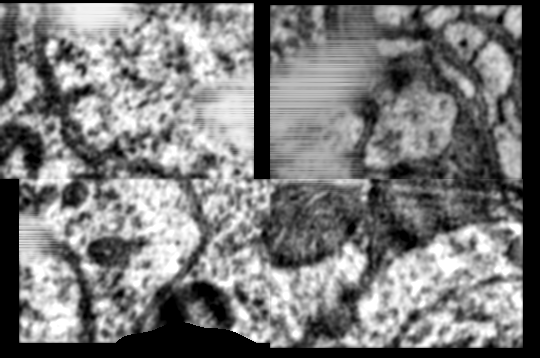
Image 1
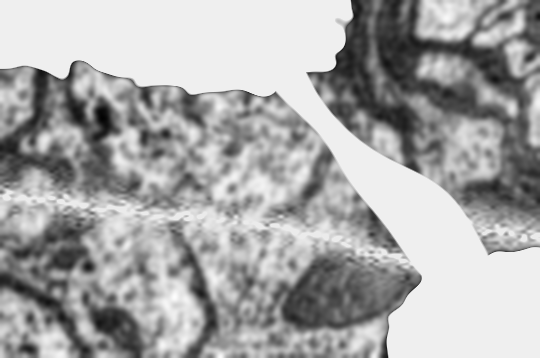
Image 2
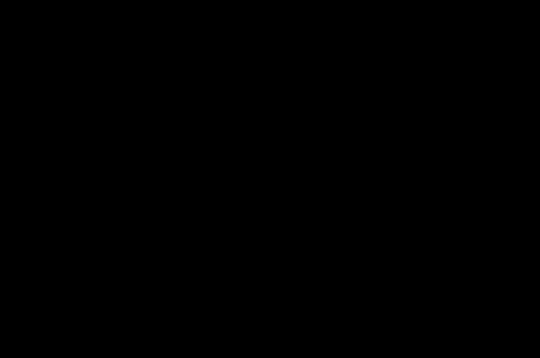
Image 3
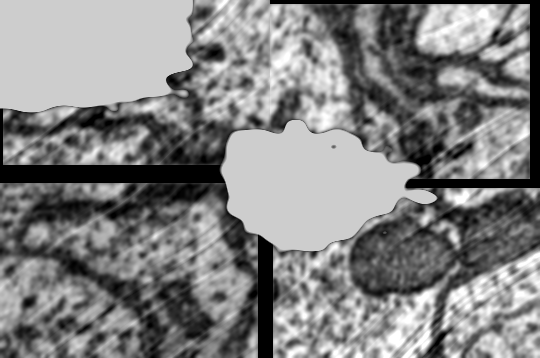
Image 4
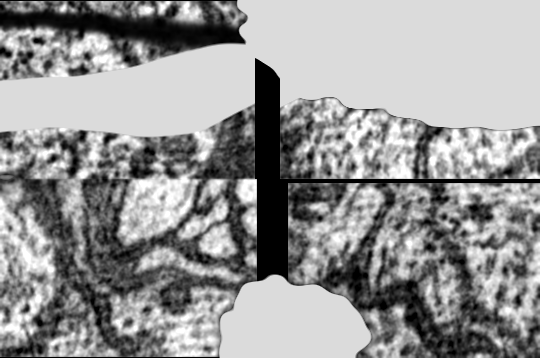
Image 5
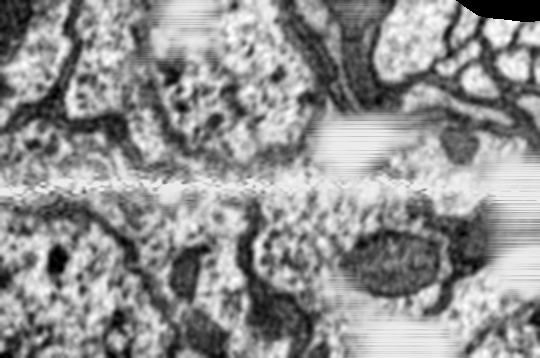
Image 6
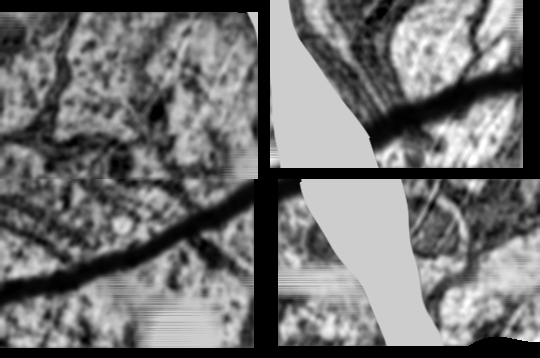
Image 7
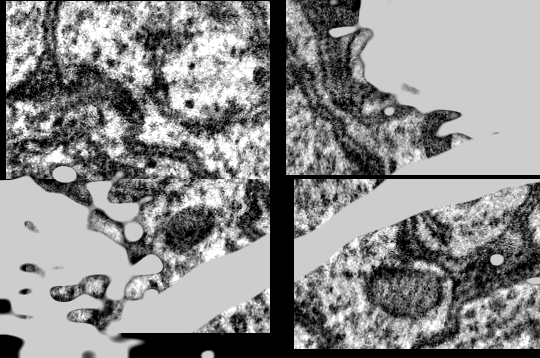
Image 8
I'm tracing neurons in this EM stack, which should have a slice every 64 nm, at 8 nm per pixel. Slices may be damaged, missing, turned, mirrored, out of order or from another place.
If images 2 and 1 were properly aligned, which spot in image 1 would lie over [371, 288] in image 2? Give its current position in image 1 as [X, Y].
[322, 220]

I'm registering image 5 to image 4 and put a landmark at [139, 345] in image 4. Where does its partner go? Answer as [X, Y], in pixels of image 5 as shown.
[120, 148]

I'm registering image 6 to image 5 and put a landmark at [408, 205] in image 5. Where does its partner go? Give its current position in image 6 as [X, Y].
[97, 55]

